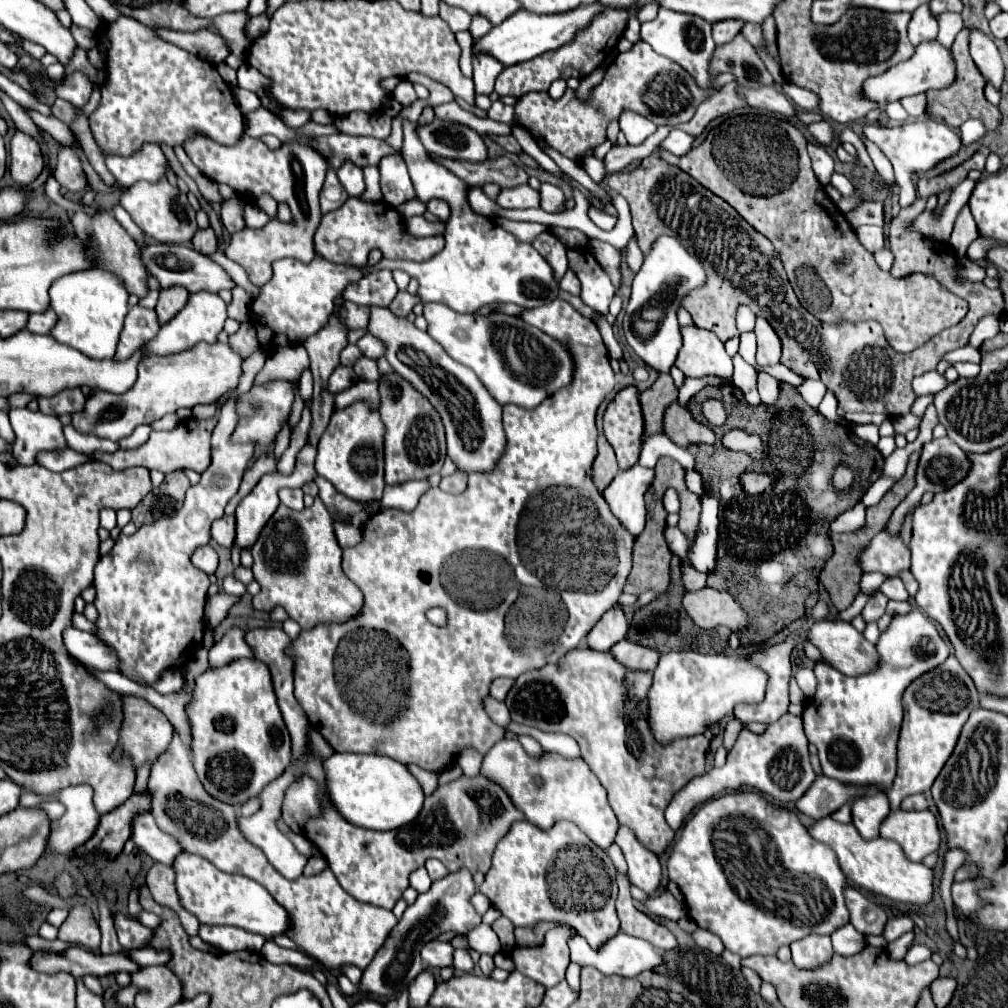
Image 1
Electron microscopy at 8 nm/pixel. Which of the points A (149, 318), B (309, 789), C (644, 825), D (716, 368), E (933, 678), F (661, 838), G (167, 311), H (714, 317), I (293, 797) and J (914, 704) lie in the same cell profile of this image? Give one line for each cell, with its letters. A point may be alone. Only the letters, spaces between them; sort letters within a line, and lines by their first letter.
A
B I
C F
D
E J
G
H

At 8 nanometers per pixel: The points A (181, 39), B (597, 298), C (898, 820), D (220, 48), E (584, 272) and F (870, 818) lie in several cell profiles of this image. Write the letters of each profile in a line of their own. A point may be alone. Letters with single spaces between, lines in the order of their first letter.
A D
B E
C
F

